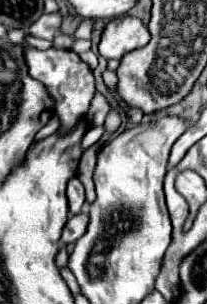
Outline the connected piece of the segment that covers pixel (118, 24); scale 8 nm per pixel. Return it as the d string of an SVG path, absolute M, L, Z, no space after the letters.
M117 16L113 18L103 34L101 34L101 42L99 42L99 54L107 60L115 58L121 60L127 52L141 48L149 42L149 32L147 26L133 16Z

